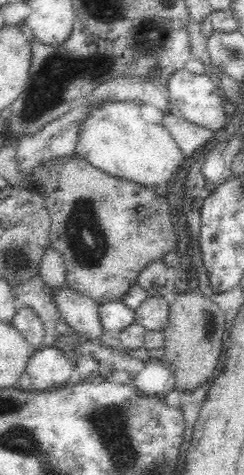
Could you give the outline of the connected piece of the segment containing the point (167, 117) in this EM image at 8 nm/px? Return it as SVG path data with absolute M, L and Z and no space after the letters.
M173 111L163 112L161 121L186 157L210 143L210 139L214 137L211 129L190 123Z

